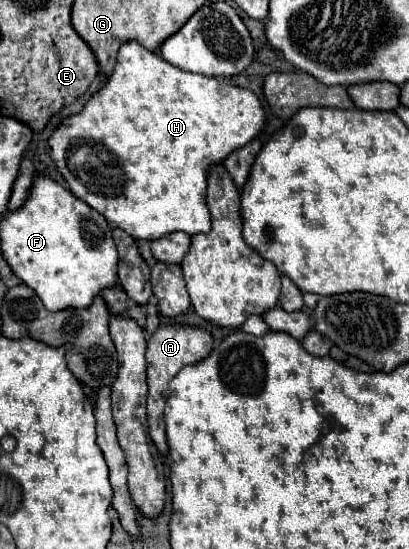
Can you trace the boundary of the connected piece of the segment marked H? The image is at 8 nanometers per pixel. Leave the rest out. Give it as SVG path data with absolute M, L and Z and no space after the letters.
M128 42L128 44L122 46L122 52L118 56L118 62L116 62L116 68L114 68L112 76L102 84L102 88L98 92L92 94L92 98L84 104L82 112L62 118L60 126L48 138L48 154L54 160L58 172L68 182L70 190L80 200L84 200L90 208L100 212L108 222L116 224L118 228L122 228L132 238L156 240L156 238L162 238L164 234L176 232L176 230L182 230L182 232L188 232L188 234L210 232L210 212L206 210L206 174L208 174L208 168L210 168L210 164L222 162L238 146L244 146L250 140L254 140L260 134L262 126L264 126L264 112L262 112L260 100L254 92L232 86L226 78L210 78L210 76L202 76L202 74L194 74L194 72L184 72L184 70L168 64L158 52L146 50L138 42Z

